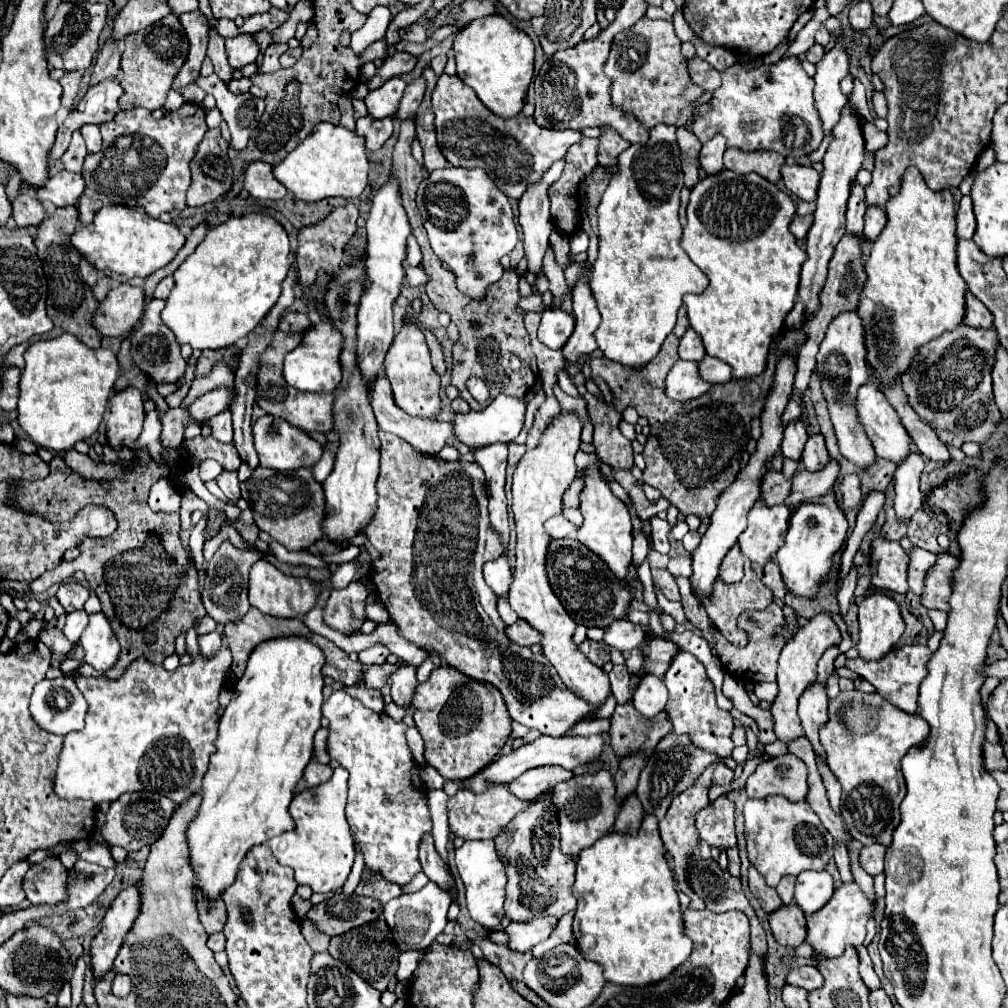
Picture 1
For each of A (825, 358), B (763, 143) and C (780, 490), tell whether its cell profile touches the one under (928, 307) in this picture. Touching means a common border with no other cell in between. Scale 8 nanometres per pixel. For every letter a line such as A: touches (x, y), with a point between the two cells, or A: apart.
A: touches (863, 343)
B: apart
C: apart

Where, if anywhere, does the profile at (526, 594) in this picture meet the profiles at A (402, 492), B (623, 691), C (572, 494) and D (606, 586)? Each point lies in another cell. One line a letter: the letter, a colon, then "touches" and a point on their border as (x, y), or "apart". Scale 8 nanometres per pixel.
A: touches (565, 684)
B: touches (609, 682)
C: touches (566, 490)
D: touches (552, 587)

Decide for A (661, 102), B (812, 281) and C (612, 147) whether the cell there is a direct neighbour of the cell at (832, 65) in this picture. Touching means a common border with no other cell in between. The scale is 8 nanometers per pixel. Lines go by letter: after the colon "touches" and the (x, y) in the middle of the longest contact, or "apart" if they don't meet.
A: apart
B: touches (840, 116)
C: apart

